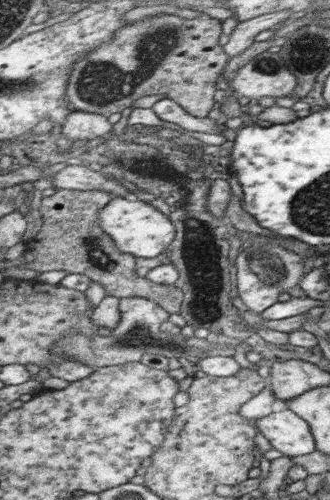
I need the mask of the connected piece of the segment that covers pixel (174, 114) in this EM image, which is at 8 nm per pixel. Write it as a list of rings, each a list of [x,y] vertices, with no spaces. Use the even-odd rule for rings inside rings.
[[[166,97],[155,102],[150,108],[160,120],[173,123],[186,131],[219,134],[219,131],[216,130],[215,121],[206,117],[202,120],[191,117],[173,100]]]

